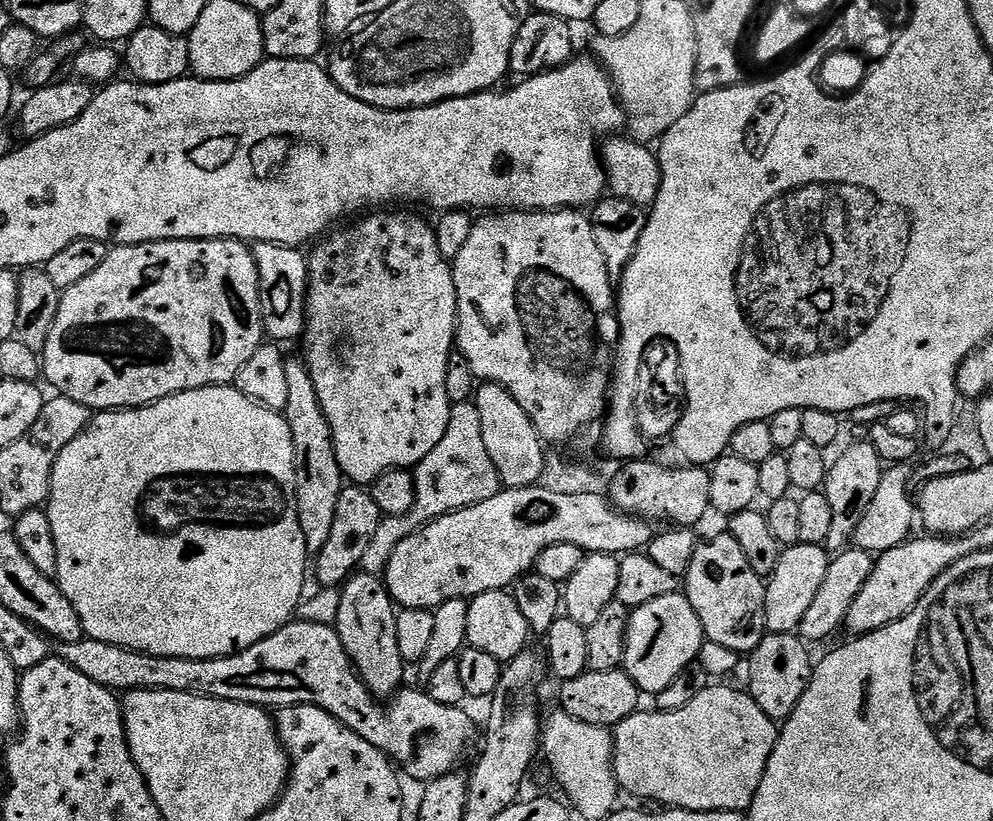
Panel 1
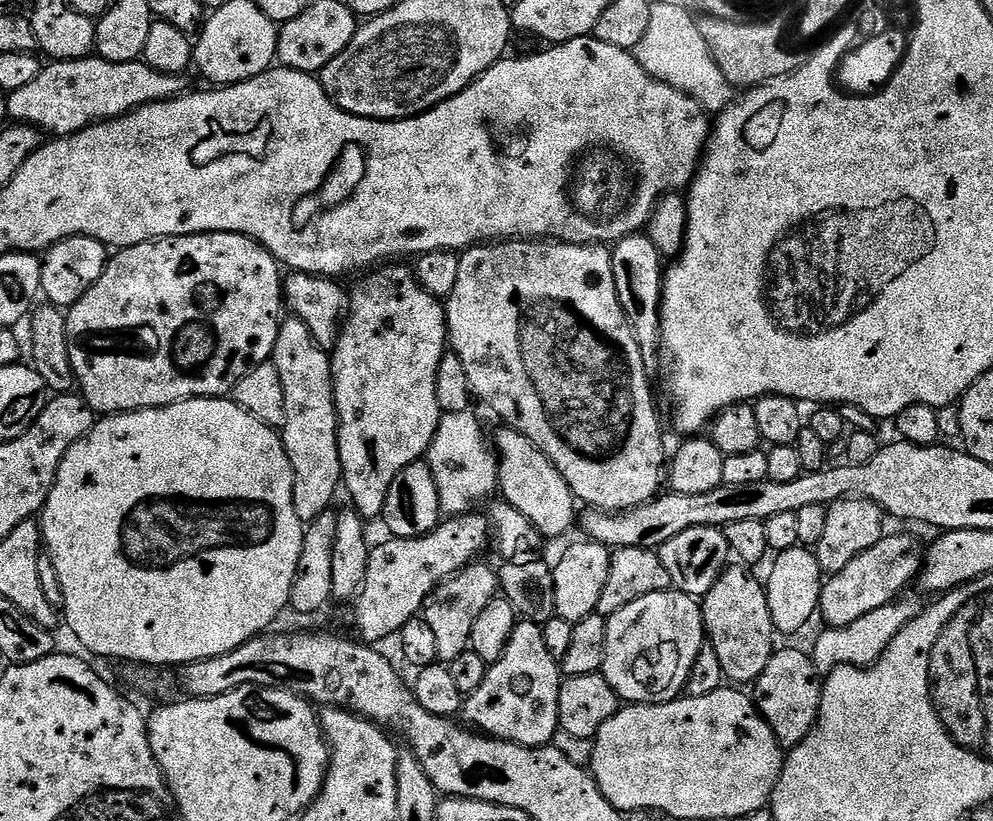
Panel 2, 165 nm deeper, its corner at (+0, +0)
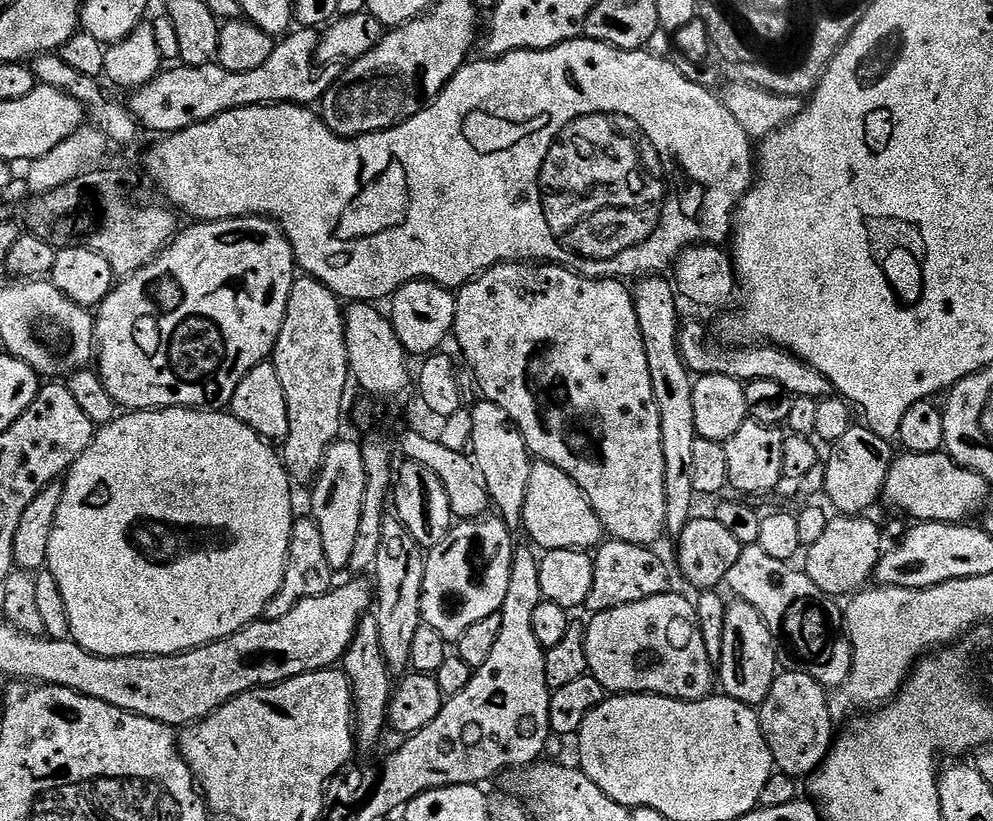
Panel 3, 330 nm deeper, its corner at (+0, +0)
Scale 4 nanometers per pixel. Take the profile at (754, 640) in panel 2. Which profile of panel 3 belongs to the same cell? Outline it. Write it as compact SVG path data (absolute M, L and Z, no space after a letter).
M736 600L725 607L723 613L724 633L722 634L722 650L718 661L718 684L723 695L734 698L743 704L759 706L764 703L766 694L770 694L770 686L776 681L776 652L778 641L772 635L769 621L752 604L744 600Z

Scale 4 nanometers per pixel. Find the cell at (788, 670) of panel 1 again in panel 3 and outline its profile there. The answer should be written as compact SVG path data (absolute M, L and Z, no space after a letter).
M792 670L796 672L781 671L776 681L770 686L770 694L766 694L764 703L759 705L758 715L760 725L764 731L766 742L770 746L773 765L785 772L783 775L811 777L812 773L819 769L834 743L834 721L831 716L829 693L820 685L816 679L803 670Z

